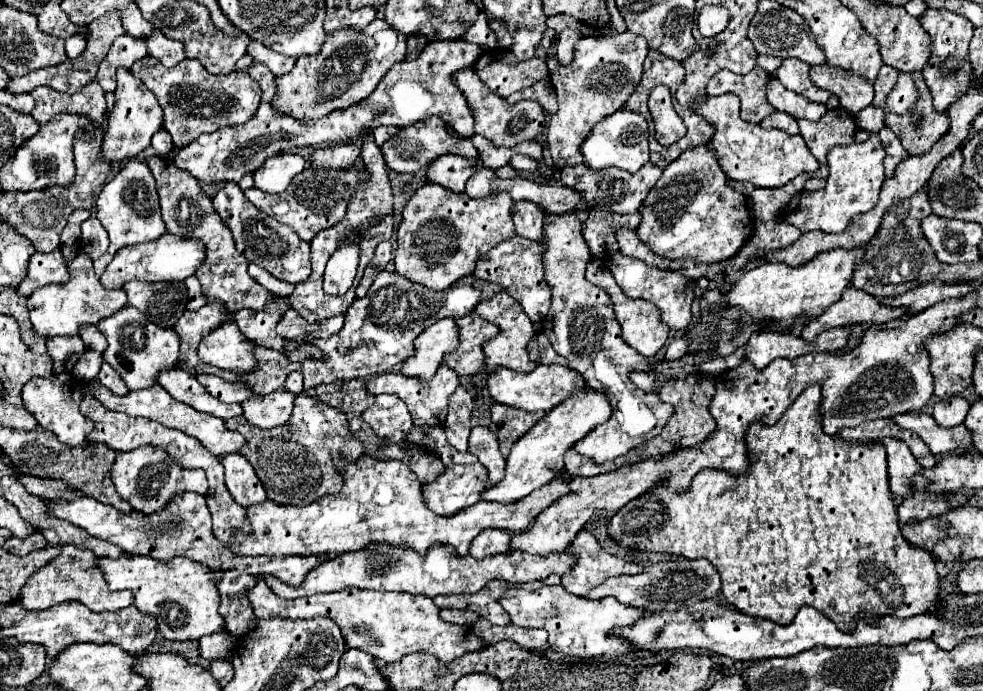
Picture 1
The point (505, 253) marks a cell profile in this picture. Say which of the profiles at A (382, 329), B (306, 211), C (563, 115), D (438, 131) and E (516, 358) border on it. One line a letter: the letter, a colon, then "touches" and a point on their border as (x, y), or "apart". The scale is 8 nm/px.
A: touches (488, 280)
B: apart
C: apart
D: apart
E: touches (519, 305)

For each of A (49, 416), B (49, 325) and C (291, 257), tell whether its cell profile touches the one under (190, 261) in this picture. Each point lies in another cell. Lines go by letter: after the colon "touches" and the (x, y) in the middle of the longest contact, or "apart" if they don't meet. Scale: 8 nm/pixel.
A: apart
B: touches (107, 288)
C: apart

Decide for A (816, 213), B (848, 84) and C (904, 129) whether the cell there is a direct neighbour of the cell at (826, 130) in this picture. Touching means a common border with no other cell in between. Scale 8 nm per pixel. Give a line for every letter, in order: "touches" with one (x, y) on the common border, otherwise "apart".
A: touches (827, 154)
B: touches (847, 110)
C: apart

